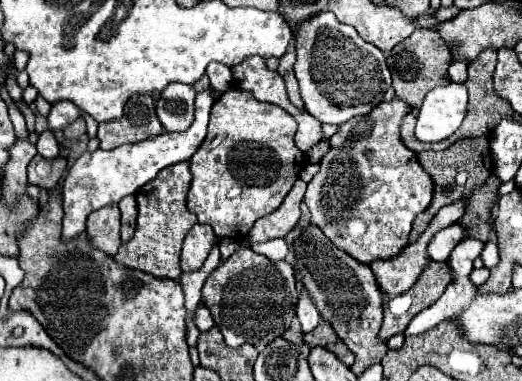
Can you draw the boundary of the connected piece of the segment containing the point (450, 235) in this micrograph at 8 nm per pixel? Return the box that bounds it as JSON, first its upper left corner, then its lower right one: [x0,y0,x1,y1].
[428,223,468,261]

